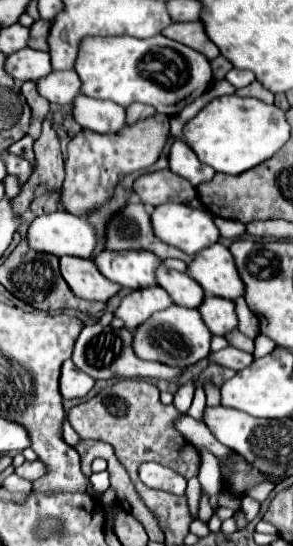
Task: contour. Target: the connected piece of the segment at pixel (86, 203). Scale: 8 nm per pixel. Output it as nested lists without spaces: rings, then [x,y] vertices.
[[[155,113],[151,119],[141,119],[139,123],[123,127],[117,133],[93,133],[79,131],[67,147],[65,161],[65,183],[63,183],[63,205],[73,215],[87,215],[95,205],[105,203],[113,187],[123,175],[129,175],[137,169],[151,167],[167,141],[169,133],[169,117],[163,113]]]

